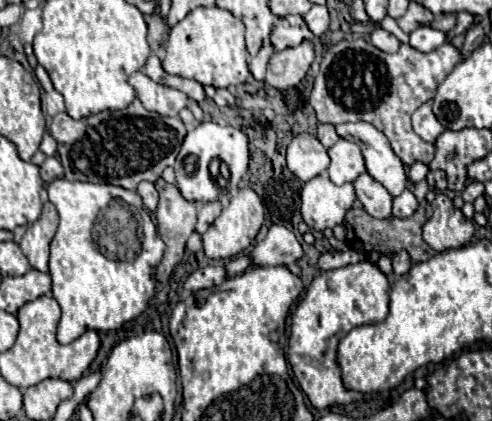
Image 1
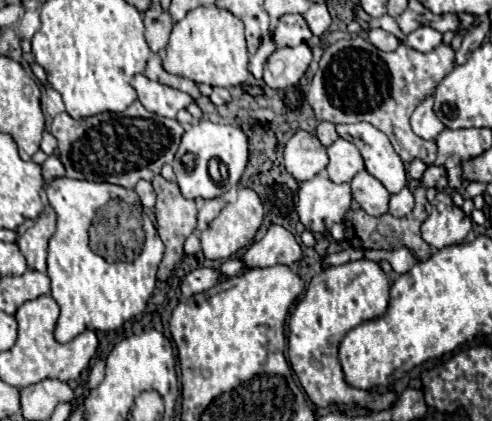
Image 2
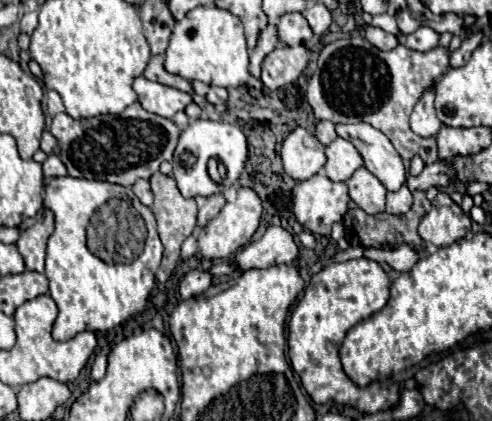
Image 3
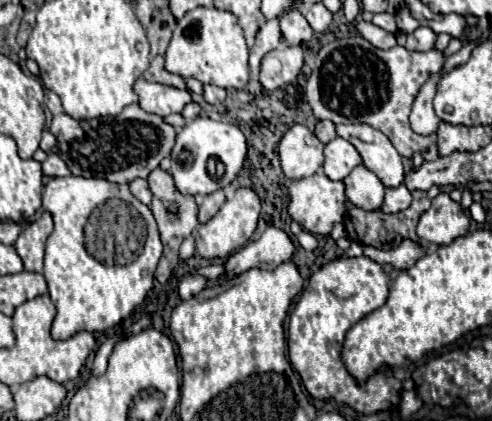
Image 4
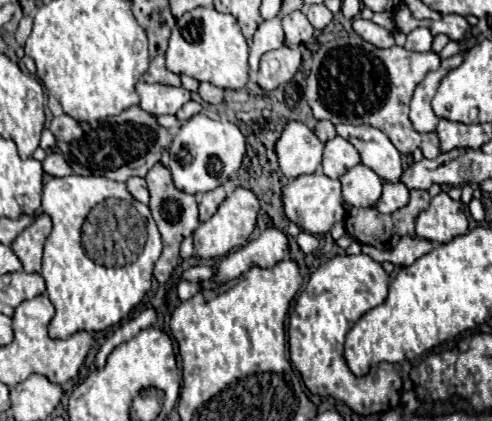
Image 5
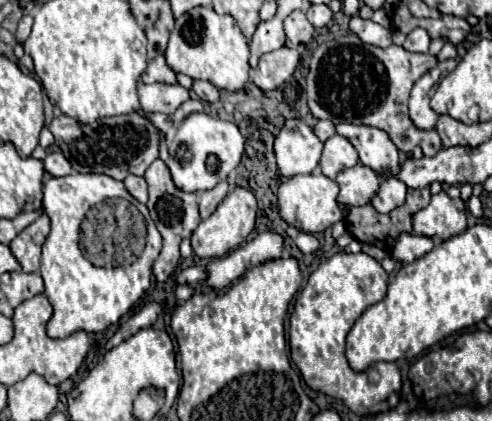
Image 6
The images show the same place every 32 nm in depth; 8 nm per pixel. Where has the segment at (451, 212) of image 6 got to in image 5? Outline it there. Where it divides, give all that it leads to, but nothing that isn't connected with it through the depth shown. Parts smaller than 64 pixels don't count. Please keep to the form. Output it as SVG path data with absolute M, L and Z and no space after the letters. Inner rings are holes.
M446 192L432 198L428 210L416 218L416 236L446 244L448 240L468 232L468 216L462 202L454 202Z

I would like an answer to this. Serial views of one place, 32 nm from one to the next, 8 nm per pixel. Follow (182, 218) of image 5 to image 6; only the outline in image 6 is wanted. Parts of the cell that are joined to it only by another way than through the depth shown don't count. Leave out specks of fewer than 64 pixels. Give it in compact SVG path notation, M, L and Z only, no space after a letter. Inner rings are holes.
M156 160L144 174L144 180L148 182L148 192L150 192L150 200L148 200L148 210L150 210L150 216L158 228L158 232L162 234L162 240L164 240L164 246L162 246L162 252L158 256L158 260L154 262L154 276L158 282L166 282L170 278L170 274L174 272L174 268L178 266L180 262L180 252L178 252L178 246L182 242L182 238L188 238L194 228L200 224L200 216L198 216L198 198L196 194L186 194L182 190L178 190L172 182L172 176L170 176L170 170L168 166L162 162L162 160Z

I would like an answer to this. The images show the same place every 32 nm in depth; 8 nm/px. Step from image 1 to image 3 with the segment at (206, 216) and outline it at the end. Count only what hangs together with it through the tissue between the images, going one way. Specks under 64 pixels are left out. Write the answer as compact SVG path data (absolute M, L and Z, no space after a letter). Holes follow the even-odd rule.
M222 194L204 198L200 202L200 210L198 210L198 228L204 228L204 224L208 224L212 218L216 218L224 204L226 204L226 200L224 200Z

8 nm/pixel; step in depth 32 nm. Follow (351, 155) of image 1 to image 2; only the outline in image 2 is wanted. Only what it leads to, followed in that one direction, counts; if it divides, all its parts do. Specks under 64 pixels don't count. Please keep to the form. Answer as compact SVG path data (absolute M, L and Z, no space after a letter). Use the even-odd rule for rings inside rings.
M338 138L328 148L328 158L330 158L330 164L326 172L330 180L336 184L350 182L352 176L356 176L356 172L364 170L364 158L360 156L360 150L344 138Z

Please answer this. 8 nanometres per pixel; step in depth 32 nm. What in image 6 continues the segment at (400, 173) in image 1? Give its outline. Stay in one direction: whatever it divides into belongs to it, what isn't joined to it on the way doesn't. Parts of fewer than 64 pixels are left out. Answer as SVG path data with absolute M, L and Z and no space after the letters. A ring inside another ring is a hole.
M338 124L336 132L352 142L364 166L372 168L382 178L396 178L396 168L400 168L398 148L384 130L372 126Z

